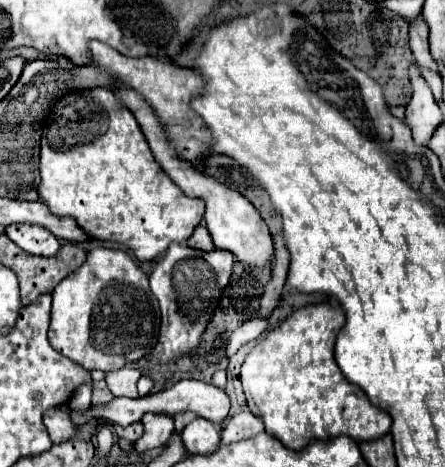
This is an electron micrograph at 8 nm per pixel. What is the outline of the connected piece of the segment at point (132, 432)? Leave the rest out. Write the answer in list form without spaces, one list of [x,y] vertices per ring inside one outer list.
[[[141,421],[134,422],[126,427],[115,423],[112,424],[114,425],[115,432],[119,439],[126,439],[132,443],[135,443],[144,431]]]

